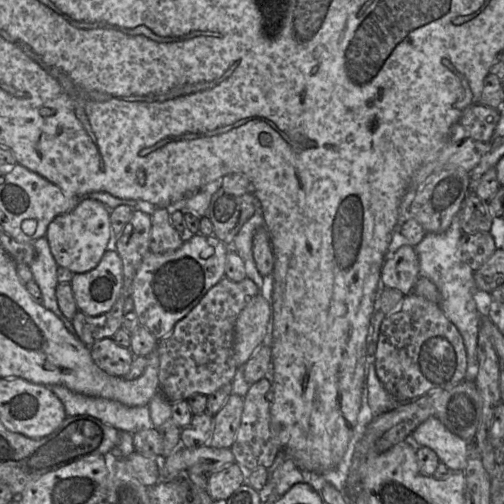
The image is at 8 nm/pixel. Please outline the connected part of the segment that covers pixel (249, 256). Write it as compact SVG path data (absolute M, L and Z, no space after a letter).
M257 209L254 215L242 226L235 236L230 249L234 249L245 263L246 275L253 280L260 289L264 287L266 278L263 277L253 258L253 236L256 230L264 226L264 218L261 209Z

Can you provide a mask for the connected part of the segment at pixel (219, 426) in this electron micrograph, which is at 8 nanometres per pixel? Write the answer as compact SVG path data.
M231 394L219 412L214 415L208 446L231 449L241 424L244 398Z

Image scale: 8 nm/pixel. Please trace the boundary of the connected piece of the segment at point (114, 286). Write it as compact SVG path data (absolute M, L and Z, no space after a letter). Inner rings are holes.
M108 248L94 269L74 274L70 284L79 311L89 316L108 312L123 286L123 263L115 248Z

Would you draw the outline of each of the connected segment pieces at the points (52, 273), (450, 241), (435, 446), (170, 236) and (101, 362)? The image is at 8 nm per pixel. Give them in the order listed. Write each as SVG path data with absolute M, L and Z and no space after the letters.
M44 236L33 242L34 258L29 265L33 279L39 286L42 294L42 305L52 311L65 325L67 330L76 335L72 321L61 312L57 298L56 287L58 285L56 263L49 246L48 239Z
M459 213L453 218L449 228L442 233L427 233L422 241L414 246L420 265L420 276L432 281L438 288L442 300L439 307L445 316L459 330L467 353L467 370L464 381L475 381L479 371L478 334L483 317L488 317L487 294L481 292L474 279L474 271L463 261L460 251L462 229Z
M437 418L424 421L410 437L417 447L432 449L451 471L465 471L468 460L468 442L450 432Z
M157 207L151 215L150 251L164 254L181 247L182 237L171 223L171 208Z
M104 338L90 346L95 364L106 373L123 377L130 369L134 355L127 347L118 345L112 338Z

